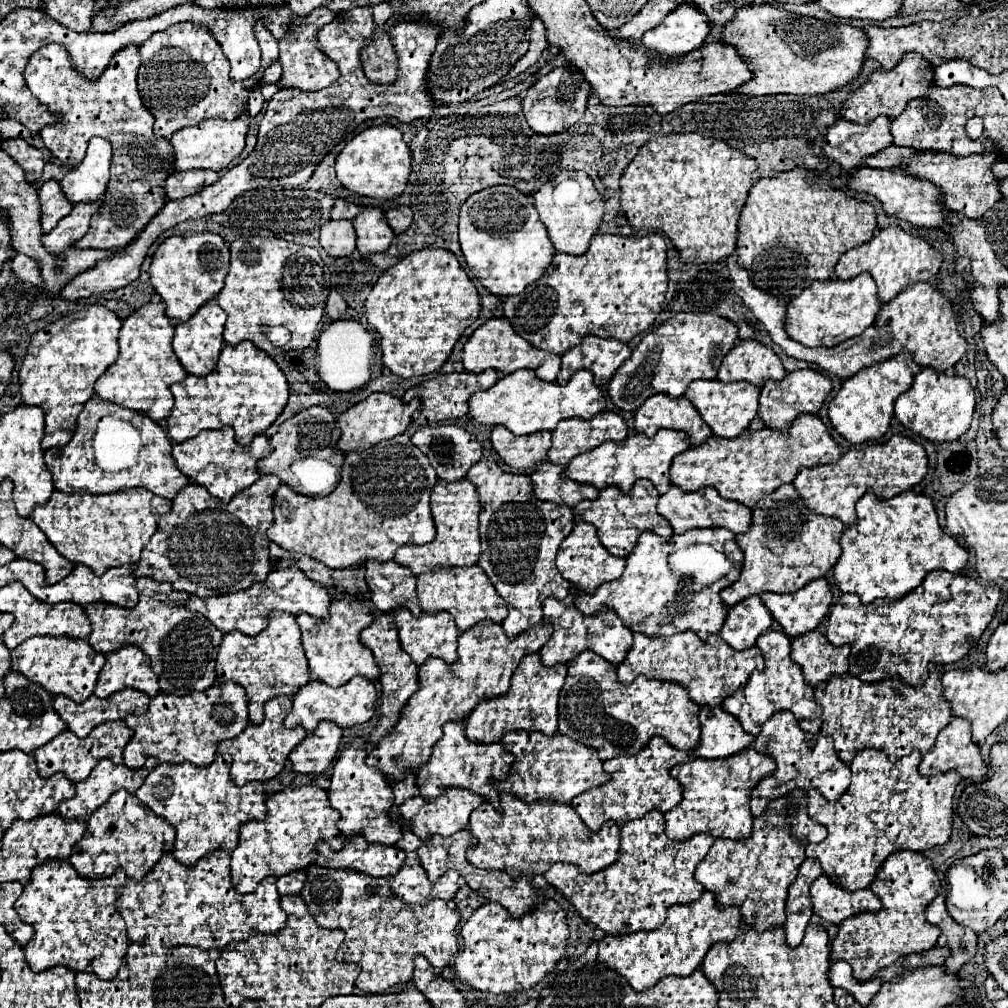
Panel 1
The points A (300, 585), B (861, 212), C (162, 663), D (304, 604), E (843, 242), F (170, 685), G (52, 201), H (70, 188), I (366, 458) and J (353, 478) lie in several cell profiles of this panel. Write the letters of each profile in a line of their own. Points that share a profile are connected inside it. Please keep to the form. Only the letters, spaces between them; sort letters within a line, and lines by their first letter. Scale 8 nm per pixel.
A D
B E
C F
G
H
I J

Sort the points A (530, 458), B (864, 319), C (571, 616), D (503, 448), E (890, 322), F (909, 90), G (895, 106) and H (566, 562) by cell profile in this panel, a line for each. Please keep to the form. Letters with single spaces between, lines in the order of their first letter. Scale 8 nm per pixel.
A D
B
C
E
F G
H

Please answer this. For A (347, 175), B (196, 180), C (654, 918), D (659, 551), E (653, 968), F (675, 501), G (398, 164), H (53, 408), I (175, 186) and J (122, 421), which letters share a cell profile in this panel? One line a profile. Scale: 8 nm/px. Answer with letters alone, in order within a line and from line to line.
A G
B I
C
D
E
F
H
J

